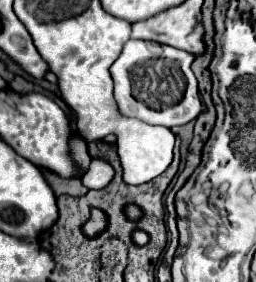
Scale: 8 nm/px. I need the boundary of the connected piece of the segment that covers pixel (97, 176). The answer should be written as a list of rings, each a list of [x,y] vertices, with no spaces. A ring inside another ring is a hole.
[[[92,158],[90,168],[80,180],[88,190],[100,190],[100,188],[106,188],[112,182],[112,178],[114,178],[114,168],[106,160]]]

